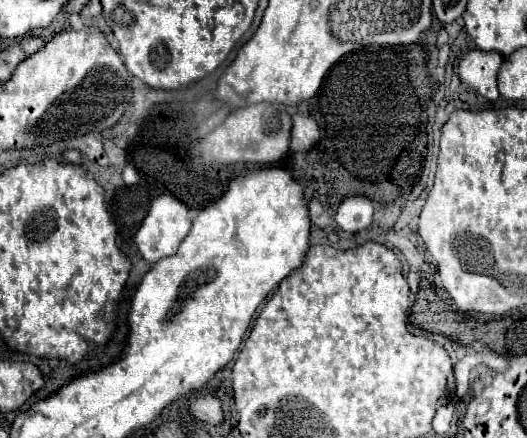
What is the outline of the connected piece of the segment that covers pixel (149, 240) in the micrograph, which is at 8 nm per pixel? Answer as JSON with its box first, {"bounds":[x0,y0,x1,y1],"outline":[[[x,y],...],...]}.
{"bounds":[134,195,192,265],"outline":[[[160,195],[152,201],[134,243],[142,257],[154,265],[166,255],[174,255],[192,227],[188,209],[172,195]]]}

